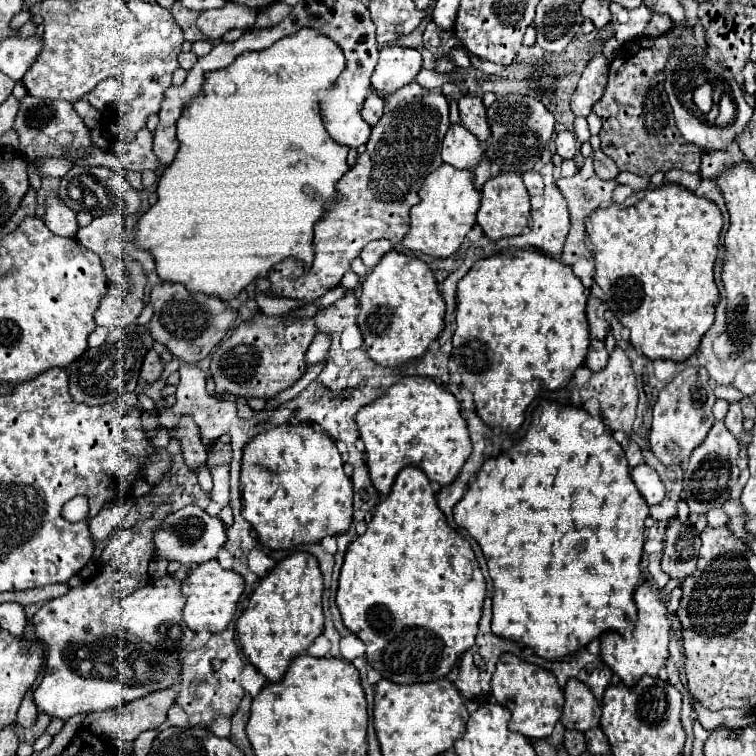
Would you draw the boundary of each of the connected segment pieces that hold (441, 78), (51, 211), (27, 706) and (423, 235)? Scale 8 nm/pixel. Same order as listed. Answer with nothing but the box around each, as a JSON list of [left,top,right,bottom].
[[415,67,460,89],[43,197,79,237],[17,688,38,728],[401,163,481,259]]

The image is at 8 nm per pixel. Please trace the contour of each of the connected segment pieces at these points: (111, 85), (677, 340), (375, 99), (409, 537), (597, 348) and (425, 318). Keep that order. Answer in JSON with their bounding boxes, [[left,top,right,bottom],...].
[[87,77,119,111],[585,183,723,363],[361,91,383,127],[337,467,487,685],[585,339,609,371],[357,251,445,367]]

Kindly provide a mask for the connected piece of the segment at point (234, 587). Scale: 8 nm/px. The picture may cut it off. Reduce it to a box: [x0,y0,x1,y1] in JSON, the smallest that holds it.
[183,559,245,633]

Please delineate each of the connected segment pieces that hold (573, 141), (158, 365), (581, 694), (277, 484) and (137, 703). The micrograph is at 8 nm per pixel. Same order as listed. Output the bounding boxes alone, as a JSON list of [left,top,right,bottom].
[[555,131,577,159],[141,349,165,383],[561,679,601,731],[241,425,353,551],[83,689,177,743]]

